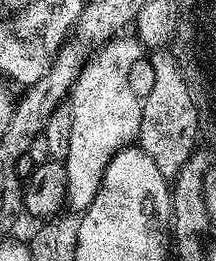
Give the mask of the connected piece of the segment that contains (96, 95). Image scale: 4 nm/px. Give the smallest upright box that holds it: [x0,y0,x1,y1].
[64,37,144,213]

